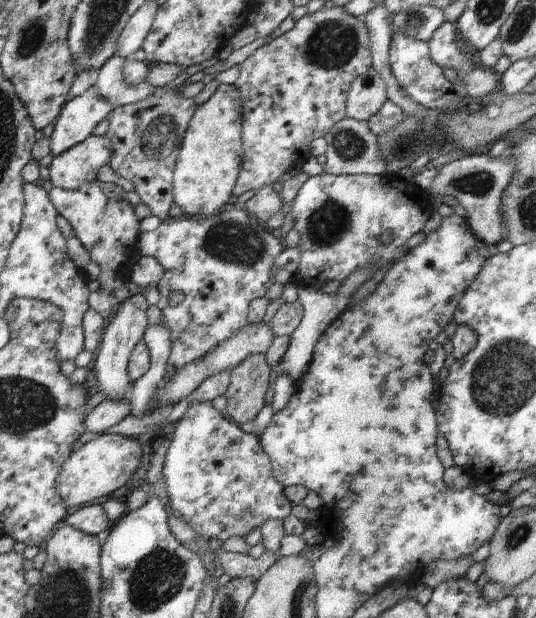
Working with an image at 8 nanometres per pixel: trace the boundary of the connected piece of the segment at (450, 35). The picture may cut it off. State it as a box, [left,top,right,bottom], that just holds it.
[427,21,475,75]

